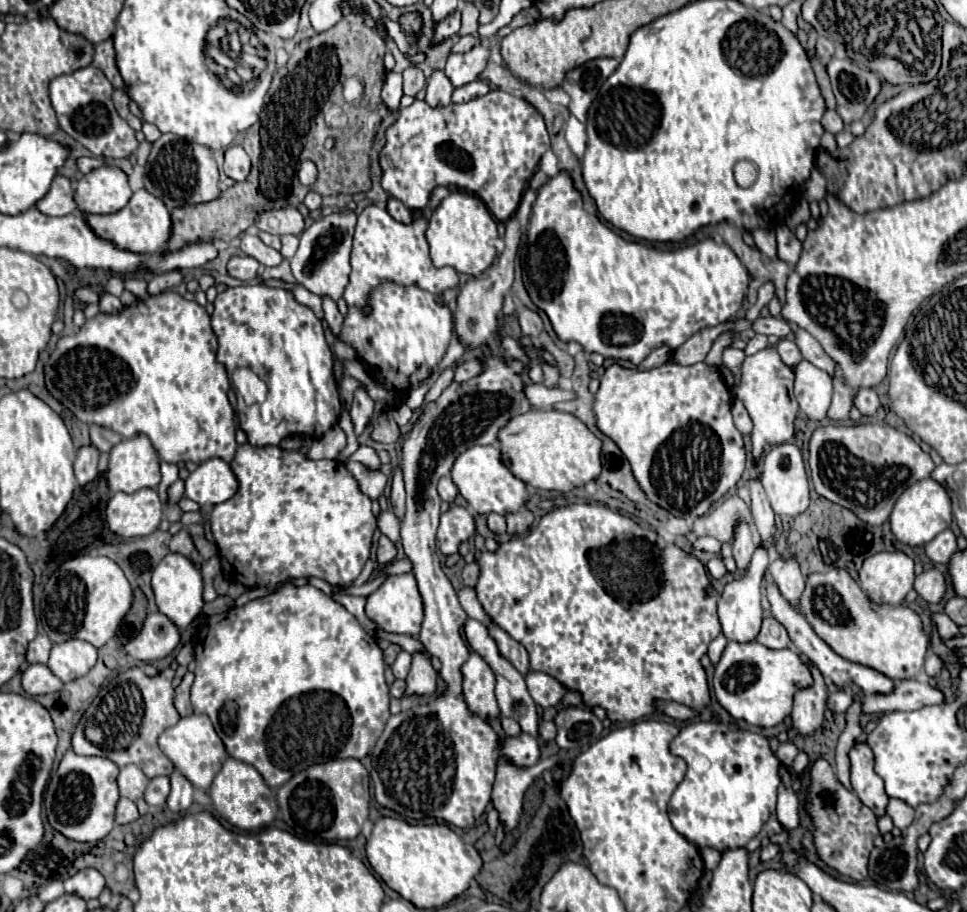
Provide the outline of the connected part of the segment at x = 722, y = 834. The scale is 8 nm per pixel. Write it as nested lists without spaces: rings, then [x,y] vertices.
[[[693,721],[687,727],[683,727],[673,739],[671,753],[683,757],[687,763],[685,779],[679,783],[669,801],[669,817],[673,827],[689,841],[693,841],[699,849],[715,847],[717,851],[725,851],[729,847],[747,845],[761,831],[769,815],[775,811],[777,787],[781,783],[777,773],[779,759],[769,749],[769,741],[757,733],[731,731],[727,725]]]

